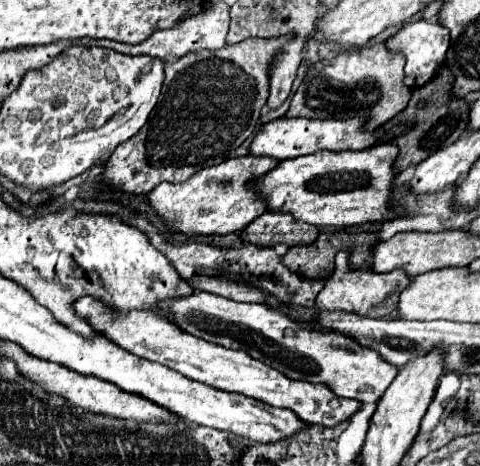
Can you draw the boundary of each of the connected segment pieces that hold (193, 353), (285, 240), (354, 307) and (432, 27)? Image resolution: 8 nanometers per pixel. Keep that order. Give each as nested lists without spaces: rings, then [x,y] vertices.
[[[83,296],[75,302],[75,312],[79,312],[81,318],[85,318],[93,328],[97,328],[103,336],[111,338],[117,346],[125,348],[131,354],[137,354],[141,358],[147,358],[151,362],[159,362],[167,368],[173,368],[181,372],[183,376],[209,384],[213,388],[225,390],[225,392],[237,392],[251,398],[257,398],[261,402],[267,402],[271,406],[279,408],[291,408],[301,420],[309,424],[323,424],[323,426],[337,426],[345,420],[349,420],[353,414],[357,414],[363,408],[363,402],[359,400],[347,400],[335,396],[327,384],[311,384],[307,380],[291,380],[283,376],[283,372],[247,356],[243,350],[229,350],[217,344],[211,344],[207,340],[199,340],[197,336],[191,336],[187,332],[181,332],[171,322],[163,320],[161,316],[153,312],[129,312],[125,316],[111,312],[109,308],[103,308],[101,302],[93,300],[91,296]]]
[[[265,212],[263,216],[255,218],[239,236],[247,244],[271,248],[271,244],[287,244],[287,246],[311,244],[317,238],[317,234],[319,228],[297,222],[289,214]]]
[[[339,252],[335,258],[335,272],[331,274],[331,278],[325,280],[325,286],[315,300],[315,308],[317,312],[343,310],[343,312],[355,312],[359,316],[385,318],[395,310],[399,294],[401,290],[407,288],[407,284],[409,284],[409,276],[403,270],[393,270],[387,274],[375,274],[367,266],[351,270],[347,264],[347,252]]]
[[[421,18],[415,22],[405,22],[401,30],[397,30],[385,40],[385,46],[389,52],[405,56],[405,80],[403,82],[409,88],[421,88],[425,82],[433,78],[435,70],[445,60],[445,52],[449,48],[449,30],[443,28],[439,22],[427,22]]]

